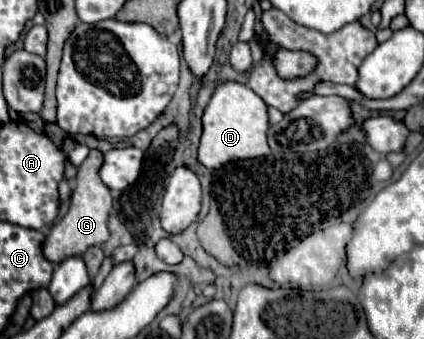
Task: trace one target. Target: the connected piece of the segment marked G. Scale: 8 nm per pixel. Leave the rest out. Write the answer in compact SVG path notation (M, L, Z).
M91 150L89 156L85 158L85 162L77 168L77 184L71 194L69 210L59 222L55 222L51 226L51 230L43 242L43 256L53 264L59 264L61 260L65 260L69 256L79 256L87 248L99 246L109 238L107 218L111 212L111 192L109 192L109 188L105 188L105 184L101 184L101 178L97 176L97 172L101 168L101 160L103 160L103 154L99 150Z

